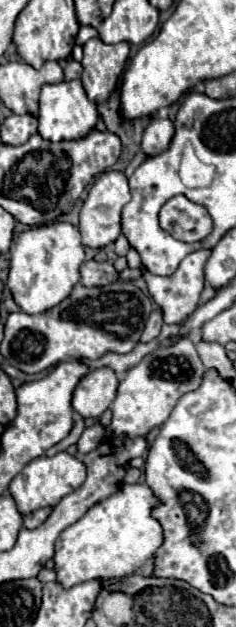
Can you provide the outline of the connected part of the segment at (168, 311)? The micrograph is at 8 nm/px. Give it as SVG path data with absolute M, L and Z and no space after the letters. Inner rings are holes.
M209 249L193 251L191 255L187 255L181 261L177 271L173 275L167 275L167 277L159 277L159 275L151 275L149 271L143 271L141 279L147 283L147 289L149 289L151 297L161 307L165 323L183 323L197 309L199 295L203 291L203 267L205 267L205 261L209 259L209 255L211 255Z

